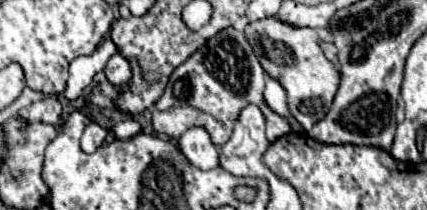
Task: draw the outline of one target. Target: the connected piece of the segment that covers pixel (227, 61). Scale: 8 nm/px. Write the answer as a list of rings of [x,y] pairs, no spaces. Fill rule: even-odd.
[[[227,27],[219,31],[215,37],[211,37],[201,49],[197,49],[185,63],[181,63],[169,77],[169,83],[161,95],[161,99],[151,107],[153,115],[153,127],[157,133],[165,133],[171,139],[179,139],[181,133],[185,133],[189,127],[203,127],[207,129],[211,141],[215,145],[227,143],[231,137],[233,125],[237,121],[239,109],[243,105],[255,103],[265,119],[267,119],[267,139],[275,141],[291,131],[289,119],[277,115],[271,111],[263,99],[263,87],[265,87],[265,71],[253,53],[247,37],[243,31],[237,31],[233,27]],[[173,109],[197,109],[209,117],[213,117],[217,123],[207,123],[207,119],[201,117],[173,117]]]

